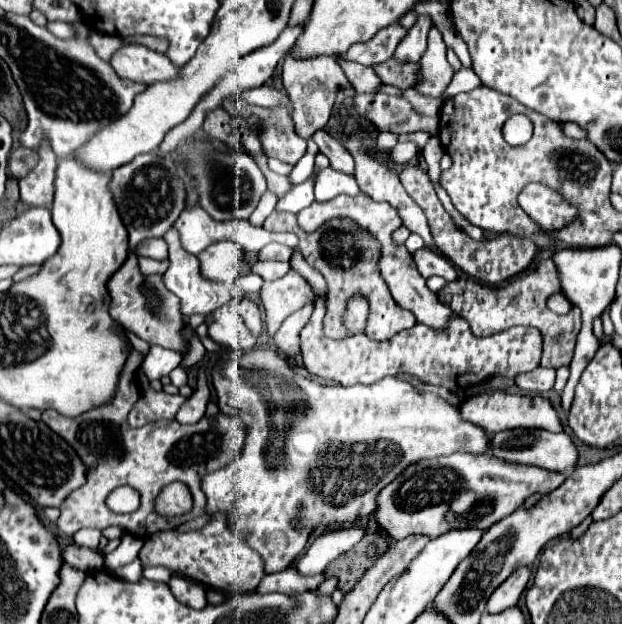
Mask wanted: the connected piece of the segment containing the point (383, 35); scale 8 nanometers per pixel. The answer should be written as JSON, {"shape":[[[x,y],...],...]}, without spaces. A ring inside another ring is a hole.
{"shape":[[[395,22],[387,28],[383,28],[383,32],[379,32],[371,40],[367,40],[363,44],[355,44],[351,50],[347,50],[345,58],[361,62],[365,66],[385,62],[393,56],[397,44],[405,38],[405,34],[407,34],[407,30],[399,22]]]}

